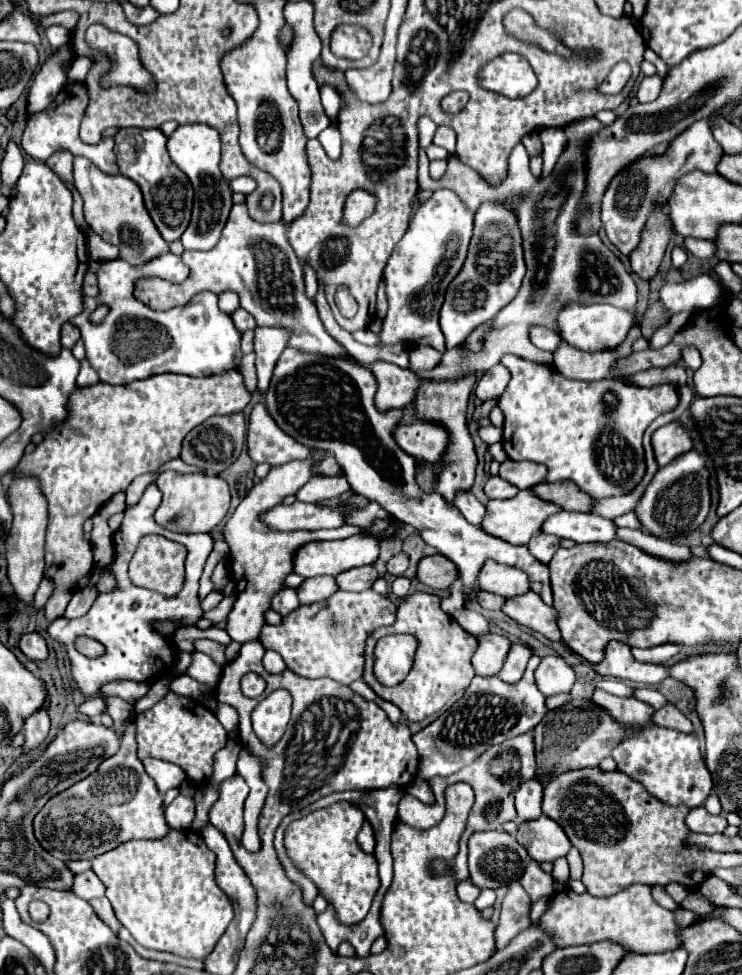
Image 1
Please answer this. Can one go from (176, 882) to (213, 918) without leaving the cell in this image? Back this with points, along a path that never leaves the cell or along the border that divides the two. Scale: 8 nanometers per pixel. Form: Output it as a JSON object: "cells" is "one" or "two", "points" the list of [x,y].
{"cells":"one","points":[[185,902]]}

